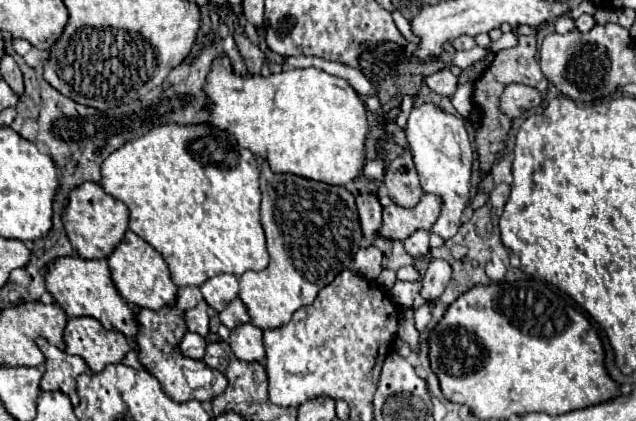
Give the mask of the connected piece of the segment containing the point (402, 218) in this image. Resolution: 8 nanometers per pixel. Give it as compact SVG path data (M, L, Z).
M424 194L418 206L402 208L390 204L384 208L380 236L390 240L406 240L416 230L430 230L440 214L440 196Z

